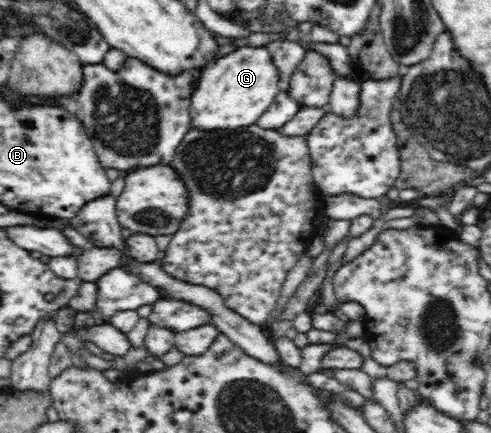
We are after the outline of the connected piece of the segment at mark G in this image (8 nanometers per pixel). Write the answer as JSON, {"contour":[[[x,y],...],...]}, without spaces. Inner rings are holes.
{"contour":[[[250,45],[237,47],[234,52],[218,58],[212,65],[202,69],[199,81],[195,82],[194,92],[191,94],[189,108],[191,128],[204,132],[216,130],[238,130],[238,128],[256,125],[256,120],[268,110],[274,102],[275,96],[283,89],[278,69],[272,61],[272,54],[268,48],[252,47]]]}

